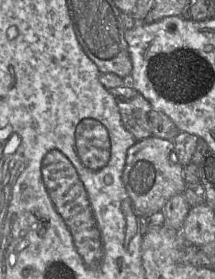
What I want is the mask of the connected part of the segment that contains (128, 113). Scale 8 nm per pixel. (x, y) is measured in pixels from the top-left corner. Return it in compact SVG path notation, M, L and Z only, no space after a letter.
M136 93L131 100L117 103L122 123L136 141L152 135L148 120L152 106L146 98Z

